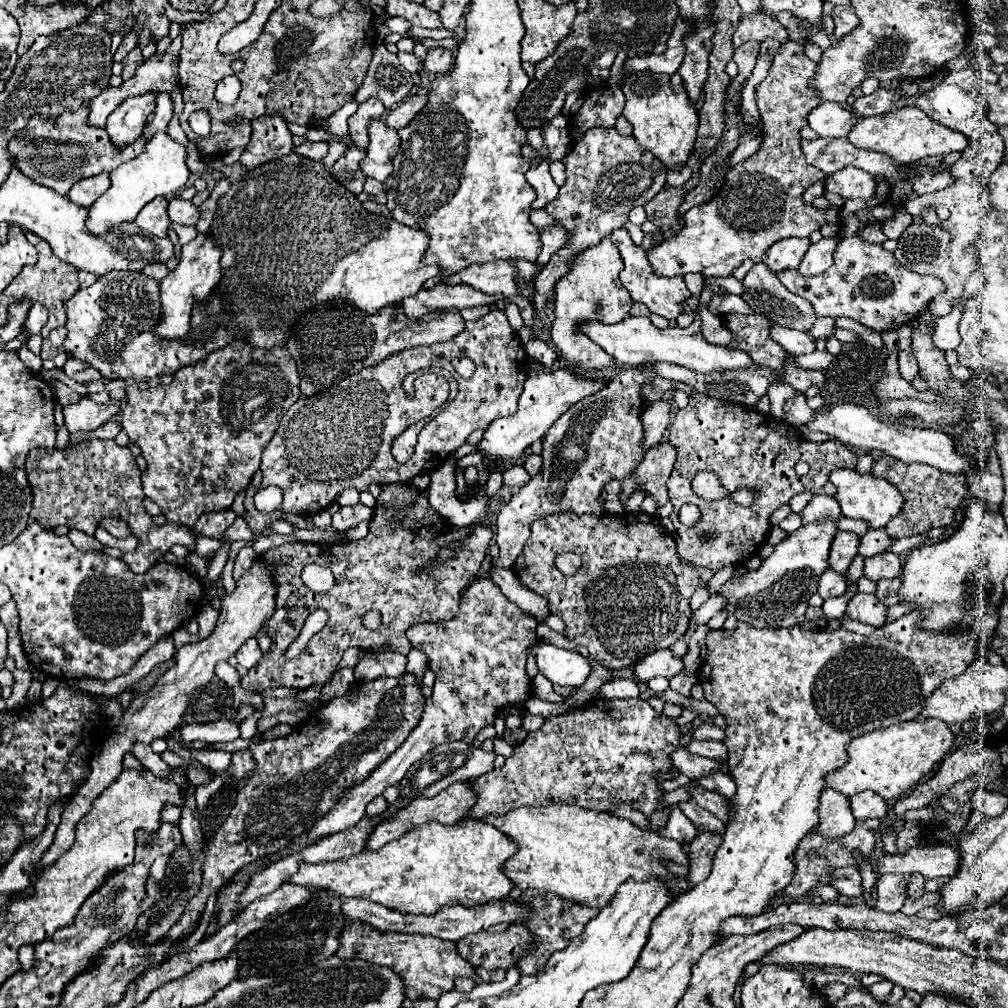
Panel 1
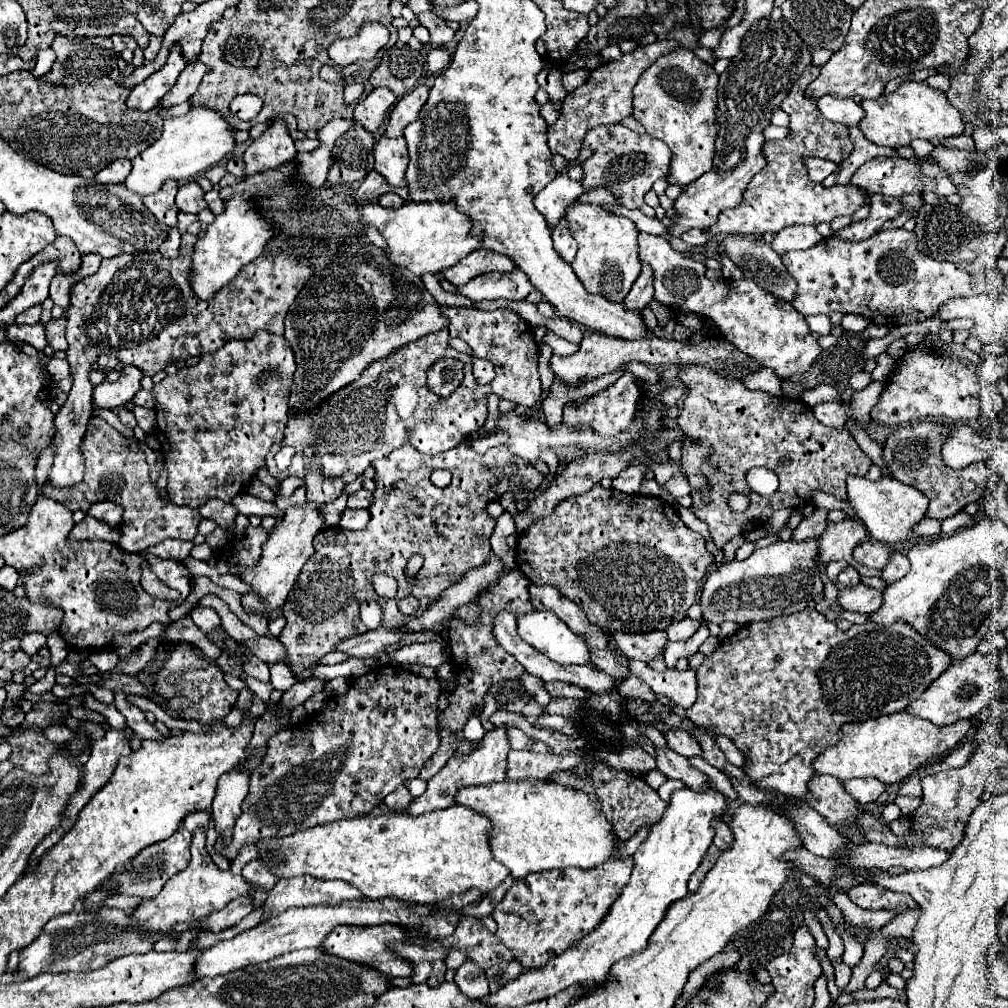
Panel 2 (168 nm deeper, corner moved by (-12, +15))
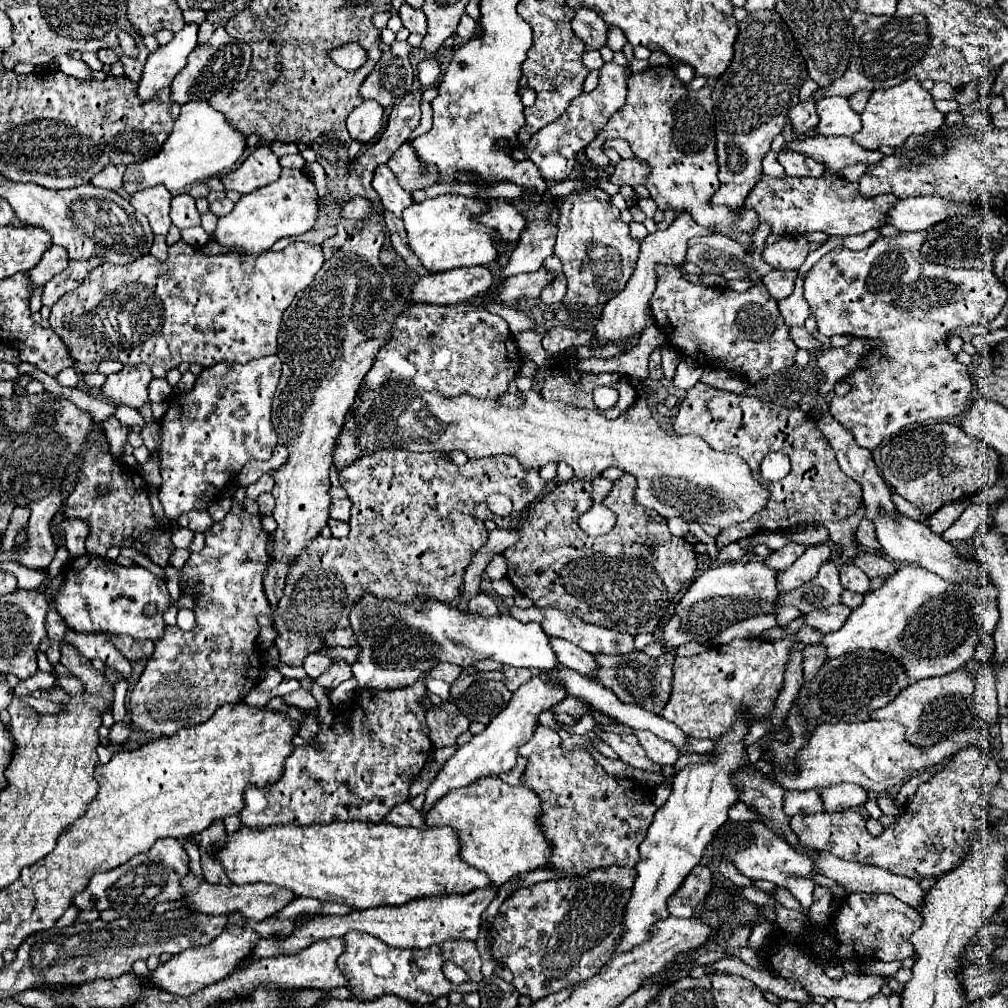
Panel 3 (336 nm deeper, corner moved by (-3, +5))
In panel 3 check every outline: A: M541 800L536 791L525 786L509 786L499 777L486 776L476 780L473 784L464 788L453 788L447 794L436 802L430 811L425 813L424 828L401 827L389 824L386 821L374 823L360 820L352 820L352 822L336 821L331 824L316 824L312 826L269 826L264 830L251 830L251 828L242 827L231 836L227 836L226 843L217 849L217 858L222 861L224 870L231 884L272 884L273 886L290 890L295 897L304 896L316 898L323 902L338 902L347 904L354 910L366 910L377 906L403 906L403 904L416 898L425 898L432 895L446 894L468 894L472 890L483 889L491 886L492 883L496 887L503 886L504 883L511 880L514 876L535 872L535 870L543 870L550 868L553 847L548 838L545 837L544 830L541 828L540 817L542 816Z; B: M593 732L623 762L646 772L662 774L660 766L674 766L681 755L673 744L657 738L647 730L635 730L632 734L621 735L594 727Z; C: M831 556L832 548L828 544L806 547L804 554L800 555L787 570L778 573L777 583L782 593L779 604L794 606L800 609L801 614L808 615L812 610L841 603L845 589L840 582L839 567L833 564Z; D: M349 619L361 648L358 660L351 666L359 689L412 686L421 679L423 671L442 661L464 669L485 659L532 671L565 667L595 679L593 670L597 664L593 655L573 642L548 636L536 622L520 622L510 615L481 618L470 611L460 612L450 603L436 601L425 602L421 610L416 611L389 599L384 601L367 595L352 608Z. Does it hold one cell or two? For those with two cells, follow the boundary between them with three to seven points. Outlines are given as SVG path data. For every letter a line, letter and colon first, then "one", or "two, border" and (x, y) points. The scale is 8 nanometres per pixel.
A: two, border (426, 825), (451, 825), (458, 835), (459, 855), (468, 864), (482, 871), (493, 882)
B: two, border (633, 732), (647, 756), (659, 766)
C: two, border (831, 560), (827, 561), (812, 579), (782, 594)
D: two, border (551, 637), (551, 647), (561, 666)

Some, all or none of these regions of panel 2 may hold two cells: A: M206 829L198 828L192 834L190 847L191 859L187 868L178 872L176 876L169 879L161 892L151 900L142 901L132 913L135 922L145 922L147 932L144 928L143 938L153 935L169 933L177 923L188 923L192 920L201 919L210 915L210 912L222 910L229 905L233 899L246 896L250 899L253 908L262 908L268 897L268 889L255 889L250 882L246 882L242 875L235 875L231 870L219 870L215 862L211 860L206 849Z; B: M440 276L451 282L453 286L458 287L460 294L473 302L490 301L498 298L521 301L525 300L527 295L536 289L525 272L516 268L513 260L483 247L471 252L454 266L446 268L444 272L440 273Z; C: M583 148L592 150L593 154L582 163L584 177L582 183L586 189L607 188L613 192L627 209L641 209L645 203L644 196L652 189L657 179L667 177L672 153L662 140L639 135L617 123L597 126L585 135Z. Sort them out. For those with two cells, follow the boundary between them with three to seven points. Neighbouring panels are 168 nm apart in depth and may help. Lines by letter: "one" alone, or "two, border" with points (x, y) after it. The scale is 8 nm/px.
A: one
B: two, border (515, 268), (507, 272), (493, 271), (482, 273), (458, 287)
C: one

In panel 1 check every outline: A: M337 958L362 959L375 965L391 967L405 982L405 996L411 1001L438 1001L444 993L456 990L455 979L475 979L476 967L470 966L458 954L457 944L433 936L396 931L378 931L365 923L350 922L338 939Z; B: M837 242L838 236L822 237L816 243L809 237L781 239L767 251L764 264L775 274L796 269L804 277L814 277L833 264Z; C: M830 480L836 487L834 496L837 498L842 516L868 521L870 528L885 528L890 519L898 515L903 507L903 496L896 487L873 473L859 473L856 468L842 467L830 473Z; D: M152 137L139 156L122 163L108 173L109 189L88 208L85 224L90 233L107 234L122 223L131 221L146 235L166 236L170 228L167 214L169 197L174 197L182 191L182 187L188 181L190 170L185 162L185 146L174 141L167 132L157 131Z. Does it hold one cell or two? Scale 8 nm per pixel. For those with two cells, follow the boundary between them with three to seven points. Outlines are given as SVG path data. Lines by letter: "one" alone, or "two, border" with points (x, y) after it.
A: one
B: two, border (812, 243), (802, 256), (796, 268)
C: one
D: two, border (168, 198), (163, 195), (153, 198), (136, 215), (134, 221)

